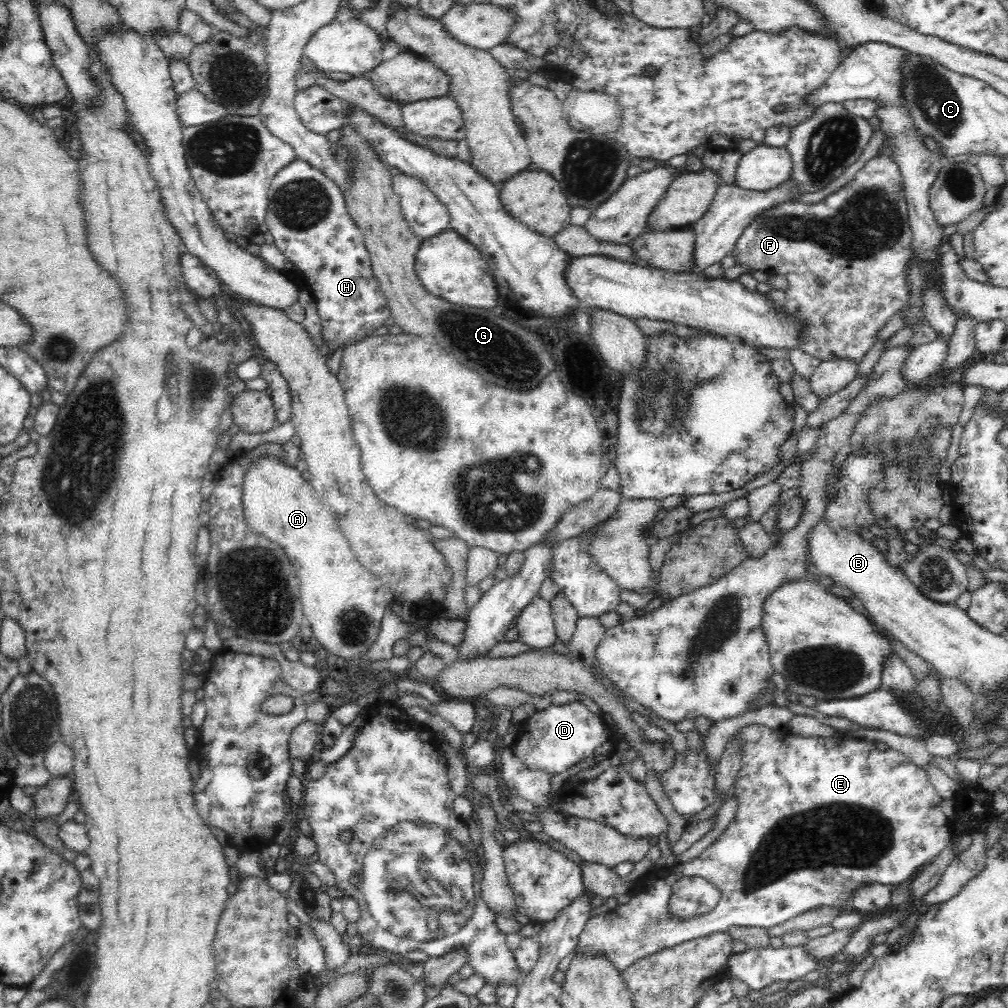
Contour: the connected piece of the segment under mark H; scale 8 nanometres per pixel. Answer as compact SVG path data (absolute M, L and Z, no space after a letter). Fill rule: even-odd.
M294 158L290 164L278 170L267 196L268 234L284 254L286 262L292 262L294 270L300 272L303 287L315 298L320 317L320 339L324 341L328 353L331 355L338 348L346 348L367 339L384 328L384 323L391 317L391 310L373 273L363 234L348 214L341 188L312 164Z

